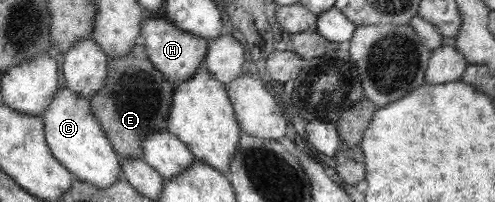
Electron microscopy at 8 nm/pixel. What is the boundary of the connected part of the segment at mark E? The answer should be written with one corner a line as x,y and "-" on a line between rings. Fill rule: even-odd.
142,44
133,46
129,53
109,58
107,72
104,87
90,98
93,115
121,158
143,159
141,144
144,138
168,128
174,87
152,65

